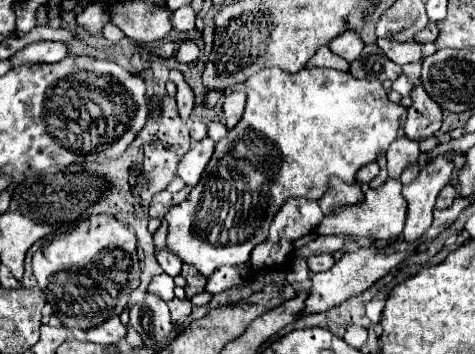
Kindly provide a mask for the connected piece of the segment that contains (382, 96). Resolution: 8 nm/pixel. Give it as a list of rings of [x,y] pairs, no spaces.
[[[310,66],[310,68],[302,68],[296,74],[284,72],[280,68],[264,68],[262,72],[258,72],[256,76],[250,76],[246,80],[246,92],[248,92],[248,100],[246,100],[246,110],[242,120],[226,134],[226,138],[222,138],[216,144],[214,156],[208,162],[202,180],[192,188],[190,196],[182,202],[170,208],[170,212],[164,216],[164,220],[168,222],[168,248],[172,248],[172,252],[176,252],[176,256],[198,268],[200,274],[204,276],[212,276],[214,270],[218,270],[220,266],[242,266],[248,262],[250,252],[254,250],[254,246],[258,246],[260,242],[264,242],[268,238],[268,228],[272,218],[276,216],[276,212],[282,208],[282,204],[286,204],[286,200],[290,198],[308,198],[318,202],[326,192],[328,192],[328,184],[332,176],[344,178],[344,182],[348,184],[356,184],[356,172],[370,162],[376,162],[380,154],[386,154],[386,148],[392,140],[398,138],[398,132],[402,128],[402,120],[404,120],[404,112],[406,106],[392,102],[388,98],[388,92],[384,90],[380,80],[358,80],[354,78],[350,72],[340,72],[340,70],[332,70],[332,68],[322,68],[322,66]]]

